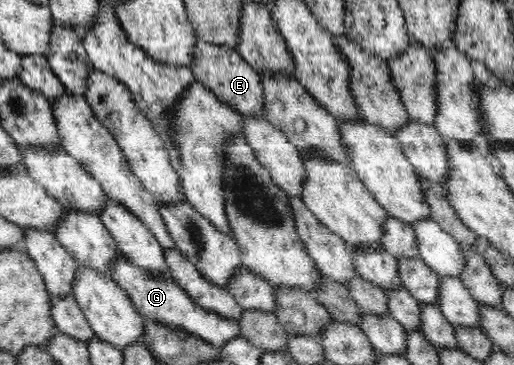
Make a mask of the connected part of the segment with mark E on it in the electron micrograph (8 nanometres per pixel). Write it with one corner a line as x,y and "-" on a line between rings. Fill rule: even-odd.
197,40
192,52
195,61
191,63
190,68
193,69
195,80
208,87
222,102
243,116
265,117
265,96
261,75
242,59
236,49

